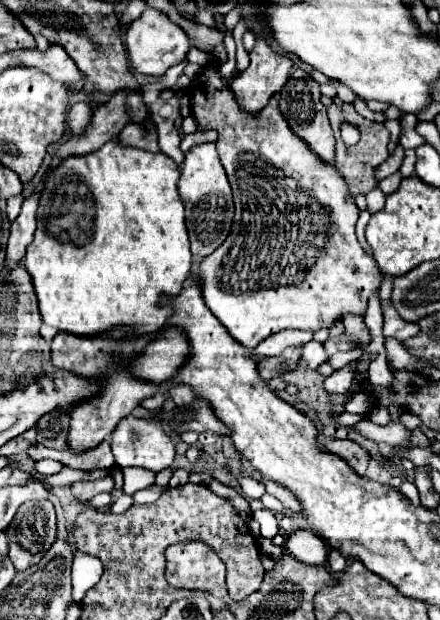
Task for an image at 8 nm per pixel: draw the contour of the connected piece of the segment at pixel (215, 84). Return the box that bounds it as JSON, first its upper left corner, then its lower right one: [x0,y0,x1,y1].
[190,63,382,347]

